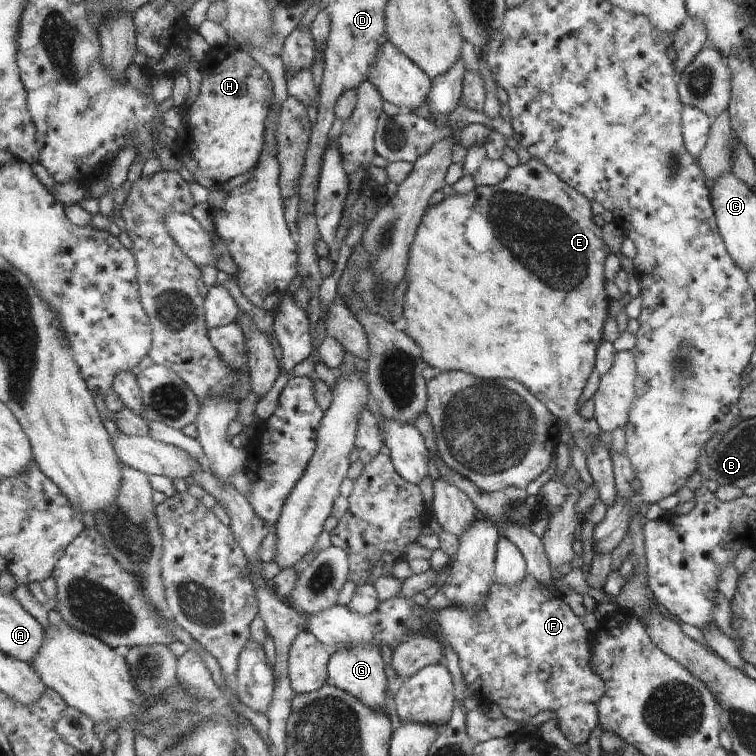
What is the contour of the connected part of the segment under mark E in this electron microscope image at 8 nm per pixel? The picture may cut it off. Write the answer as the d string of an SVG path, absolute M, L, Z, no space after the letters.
M532 158L527 164L518 164L516 167L510 168L508 170L508 175L504 178L503 181L497 183L496 185L489 186L478 186L473 190L473 192L468 195L461 195L459 193L453 194L453 196L445 197L440 203L437 205L432 205L428 208L428 211L425 213L424 220L419 225L415 242L412 244L410 248L410 259L408 264L408 270L406 271L407 278L407 290L404 296L404 306L403 306L403 326L406 333L419 344L422 348L422 357L425 362L435 368L438 368L441 373L451 372L451 371L465 371L466 373L472 374L473 376L483 378L485 380L503 380L503 379L513 379L521 382L521 384L525 384L527 388L535 396L540 397L542 401L547 405L549 412L553 413L553 416L556 416L561 422L565 422L567 424L566 428L569 429L571 433L571 438L573 439L573 444L583 452L583 454L589 454L589 452L593 452L593 444L597 442L597 438L599 438L598 434L600 432L600 428L597 424L594 423L584 423L581 416L577 414L577 406L575 406L575 402L577 402L577 398L579 398L579 394L581 394L581 390L583 390L583 386L585 386L585 382L587 382L587 378L589 378L589 374L591 374L591 370L593 370L593 358L596 358L595 348L597 348L597 344L601 342L601 326L603 326L603 320L605 320L605 314L607 314L607 296L605 296L605 290L603 290L603 260L607 254L609 254L609 248L605 246L605 242L601 240L601 228L597 228L595 224L593 224L593 216L591 216L591 210L589 210L589 199L582 193L578 193L576 189L572 186L565 184L565 181L562 181L560 177L556 175L549 169L546 164L543 164L541 160L537 160L536 158Z

